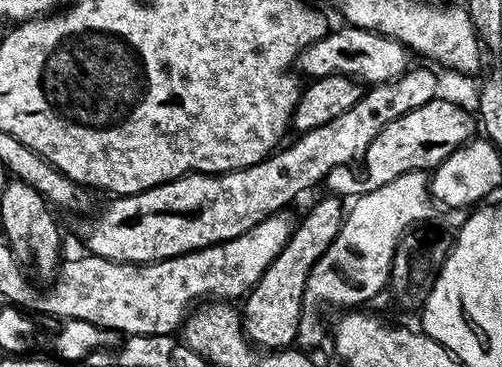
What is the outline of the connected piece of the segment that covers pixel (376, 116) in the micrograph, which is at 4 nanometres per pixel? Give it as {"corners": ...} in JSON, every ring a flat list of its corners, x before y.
{"corners":[[410,67,400,73,394,81,383,81,379,85,366,88,362,92,359,103,351,107,351,111,343,111,343,115,335,115,323,127,315,127,311,131,301,133,294,145,286,144,264,161,237,169,233,173,187,173,185,176,163,183,154,189,142,193,126,193,112,198,113,201,94,221,85,221,81,225,81,237,90,254,108,261,125,261,129,265,150,265,152,261,172,259,196,249,206,249,209,245,218,245,224,241,235,239,251,227,263,223,263,219,280,214,296,199,300,193,308,191,312,185,320,186,325,176,335,167,357,161,371,147,371,139,387,127,387,123,395,123,399,115,407,115,407,111,415,111,415,107,423,107,423,103,438,96,437,77,429,69]]}

